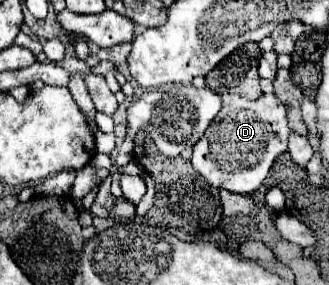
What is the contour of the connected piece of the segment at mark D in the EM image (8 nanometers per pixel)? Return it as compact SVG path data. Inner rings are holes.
M223 94L221 100L221 112L193 146L191 164L213 188L247 196L265 182L275 158L287 150L287 110L273 94L263 94L257 100L247 100L239 94Z

